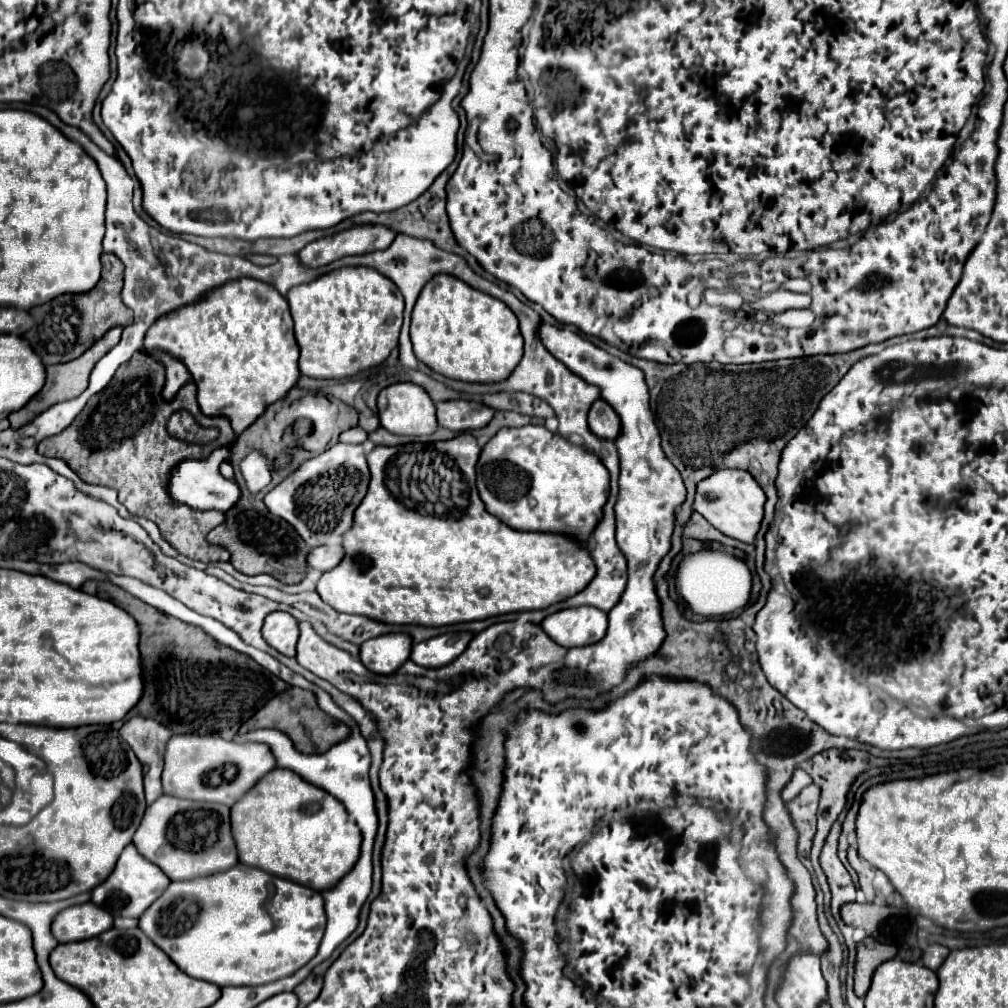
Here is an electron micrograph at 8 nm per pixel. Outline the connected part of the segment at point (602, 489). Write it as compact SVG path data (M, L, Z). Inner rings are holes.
M540 424L498 430L482 448L476 464L476 486L490 514L510 528L574 532L582 540L602 518L608 482L610 474L598 456Z

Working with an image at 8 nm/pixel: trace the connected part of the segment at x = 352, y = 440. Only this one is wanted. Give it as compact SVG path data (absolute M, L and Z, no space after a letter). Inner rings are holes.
M358 426L348 428L340 434L340 442L348 442L348 444L362 444L366 438L368 438L368 432L362 432L362 428Z

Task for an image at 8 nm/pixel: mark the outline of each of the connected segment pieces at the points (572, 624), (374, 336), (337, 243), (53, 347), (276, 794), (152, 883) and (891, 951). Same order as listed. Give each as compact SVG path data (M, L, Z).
M564 608L546 616L542 628L556 644L574 648L598 642L606 634L608 618L598 608Z
M346 266L332 270L308 284L290 288L286 300L292 310L294 336L300 346L300 372L310 378L346 378L354 376L360 370L382 364L390 350L398 344L398 334L402 326L404 300L398 292L398 286L392 280L386 280L380 272L366 266Z
M360 224L310 242L300 250L298 258L304 266L318 268L342 256L366 254L366 252L388 248L394 242L394 238L396 232L390 232L390 228L382 224Z
M104 254L102 278L96 284L96 288L82 294L62 294L30 310L34 318L34 328L30 328L30 332L26 332L24 338L32 344L34 352L44 360L46 366L70 362L78 358L82 352L86 352L106 330L114 326L132 324L132 312L120 298L122 278L124 264L120 262L120 258L114 254Z
M274 768L274 772L266 774L250 792L244 794L240 802L232 806L232 832L242 864L262 868L274 876L296 880L298 884L318 892L338 884L338 880L342 880L342 876L354 868L358 848L362 846L362 832L354 822L348 820L348 812L342 808L342 802L338 802L326 790L308 784L296 776L296 772L284 768Z
M128 844L120 854L116 868L108 876L108 880L92 890L92 902L106 908L112 916L138 918L166 890L166 884L170 884L170 880L166 880L166 874L156 864L150 864L150 860L146 860L134 848L134 844Z
M862 942L858 944L858 954L856 954L856 984L854 984L854 992L858 998L864 998L866 992L870 990L870 982L872 976L876 972L876 968L880 964L884 964L886 960L894 958L898 954L898 948L890 946L890 944L880 944L880 942Z

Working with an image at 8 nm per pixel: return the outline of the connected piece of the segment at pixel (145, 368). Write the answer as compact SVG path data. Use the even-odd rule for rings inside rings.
M136 352L128 364L122 364L110 384L94 394L86 408L76 416L76 420L62 430L60 434L48 436L38 444L38 452L42 456L62 458L70 464L70 468L90 484L102 484L118 490L118 500L128 508L132 516L148 518L158 524L164 540L174 546L178 552L188 550L192 560L200 562L216 562L228 560L230 554L222 546L210 544L206 540L208 532L224 522L222 512L196 512L182 504L172 504L166 496L166 474L174 464L184 458L204 458L214 448L228 446L234 440L234 432L230 428L230 420L224 418L216 422L220 436L208 444L194 444L186 440L172 438L166 430L166 422L172 410L186 408L192 412L196 422L202 426L204 414L196 402L196 386L186 384L170 402L162 398L166 372L162 372L162 364L144 352ZM176 518L190 518L190 528Z

